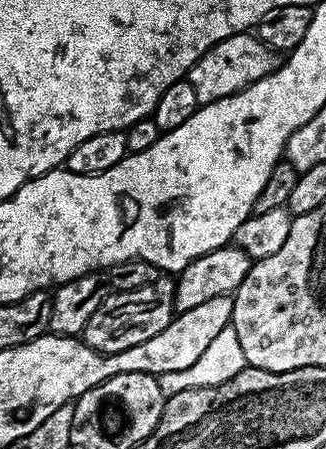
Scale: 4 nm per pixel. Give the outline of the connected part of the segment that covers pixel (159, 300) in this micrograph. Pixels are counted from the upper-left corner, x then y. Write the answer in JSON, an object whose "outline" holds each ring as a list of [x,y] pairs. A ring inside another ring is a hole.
{"outline":[[[161,277],[142,289],[105,294],[94,313],[90,313],[82,338],[87,347],[103,355],[122,353],[134,345],[142,345],[142,341],[150,341],[150,337],[158,337],[162,329],[171,325],[176,314],[176,279]]]}

